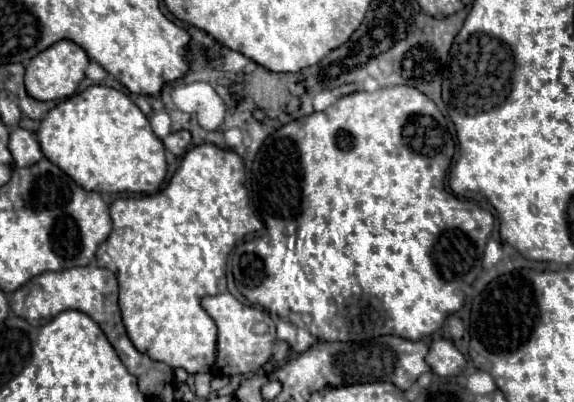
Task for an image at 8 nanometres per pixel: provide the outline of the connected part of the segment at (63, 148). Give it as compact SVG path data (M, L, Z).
M90 86L84 92L60 102L52 108L42 120L36 138L44 156L64 170L78 186L94 192L136 192L136 194L154 194L166 178L166 156L162 140L152 132L148 118L140 108L124 94L108 86Z

